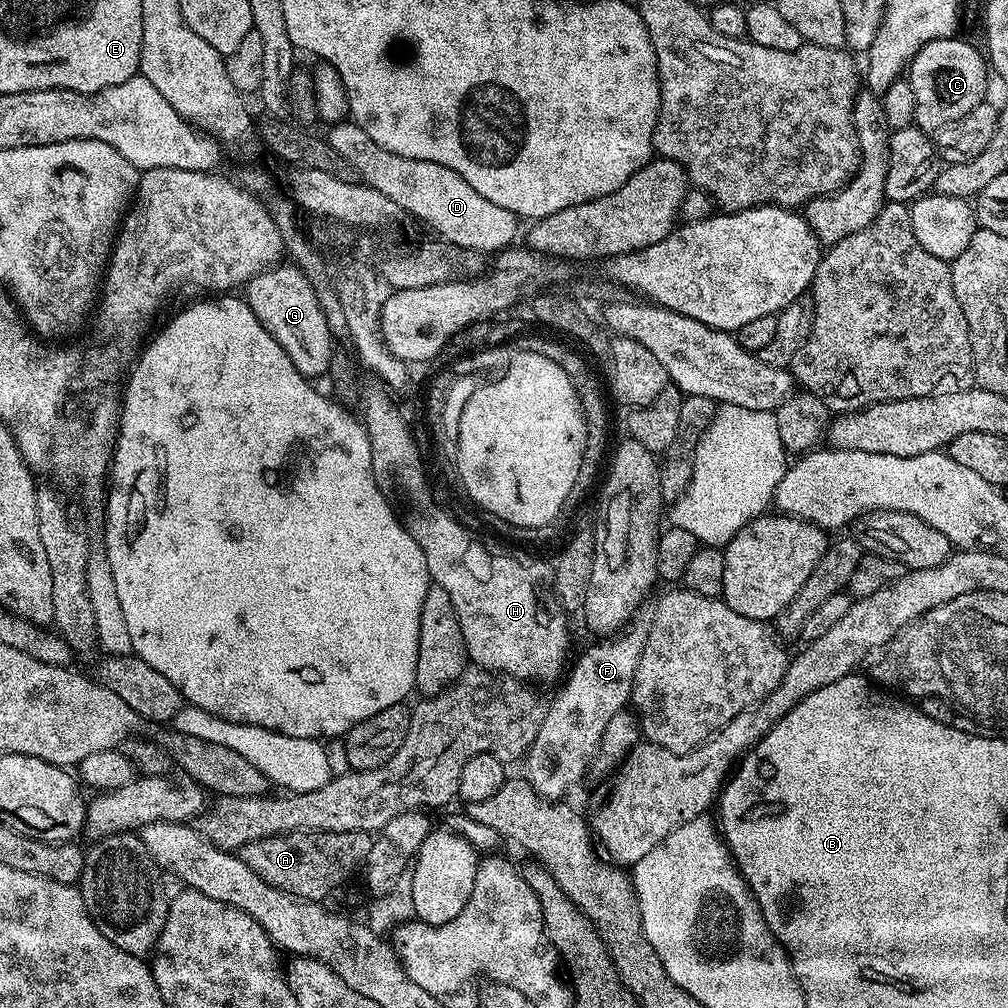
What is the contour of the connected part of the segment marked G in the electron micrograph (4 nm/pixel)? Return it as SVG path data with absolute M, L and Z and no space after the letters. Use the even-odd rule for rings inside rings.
M295 262L277 263L260 272L246 285L246 299L250 310L266 326L266 330L286 350L290 362L298 366L301 374L309 378L323 377L330 366L334 351L332 327L318 302L316 288L308 280L303 269Z

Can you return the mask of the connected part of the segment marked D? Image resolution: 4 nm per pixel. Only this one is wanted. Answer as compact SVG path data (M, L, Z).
M351 122L333 123L326 133L326 139L354 170L358 170L361 181L374 190L386 194L402 210L406 210L413 221L421 220L428 228L433 228L435 235L450 244L466 246L481 254L495 254L511 245L516 236L518 218L502 206L494 206L490 198L482 198L466 178L454 174L438 162L422 162L418 158L402 158L378 146L366 130Z

